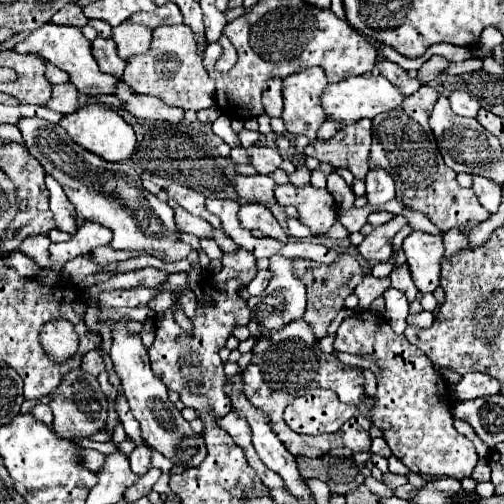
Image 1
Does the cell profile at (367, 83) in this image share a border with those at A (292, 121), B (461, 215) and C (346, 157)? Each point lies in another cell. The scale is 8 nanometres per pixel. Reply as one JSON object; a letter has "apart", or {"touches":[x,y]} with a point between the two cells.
{"A":{"touches":[321,101]},"B":{"touches":[388,110]},"C":{"touches":[356,122]}}

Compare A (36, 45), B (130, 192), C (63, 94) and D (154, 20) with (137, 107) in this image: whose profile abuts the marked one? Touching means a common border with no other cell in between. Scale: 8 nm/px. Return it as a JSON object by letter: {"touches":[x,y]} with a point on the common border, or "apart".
{"A":{"touches":[116,86]},"B":"apart","C":"apart","D":"apart"}

